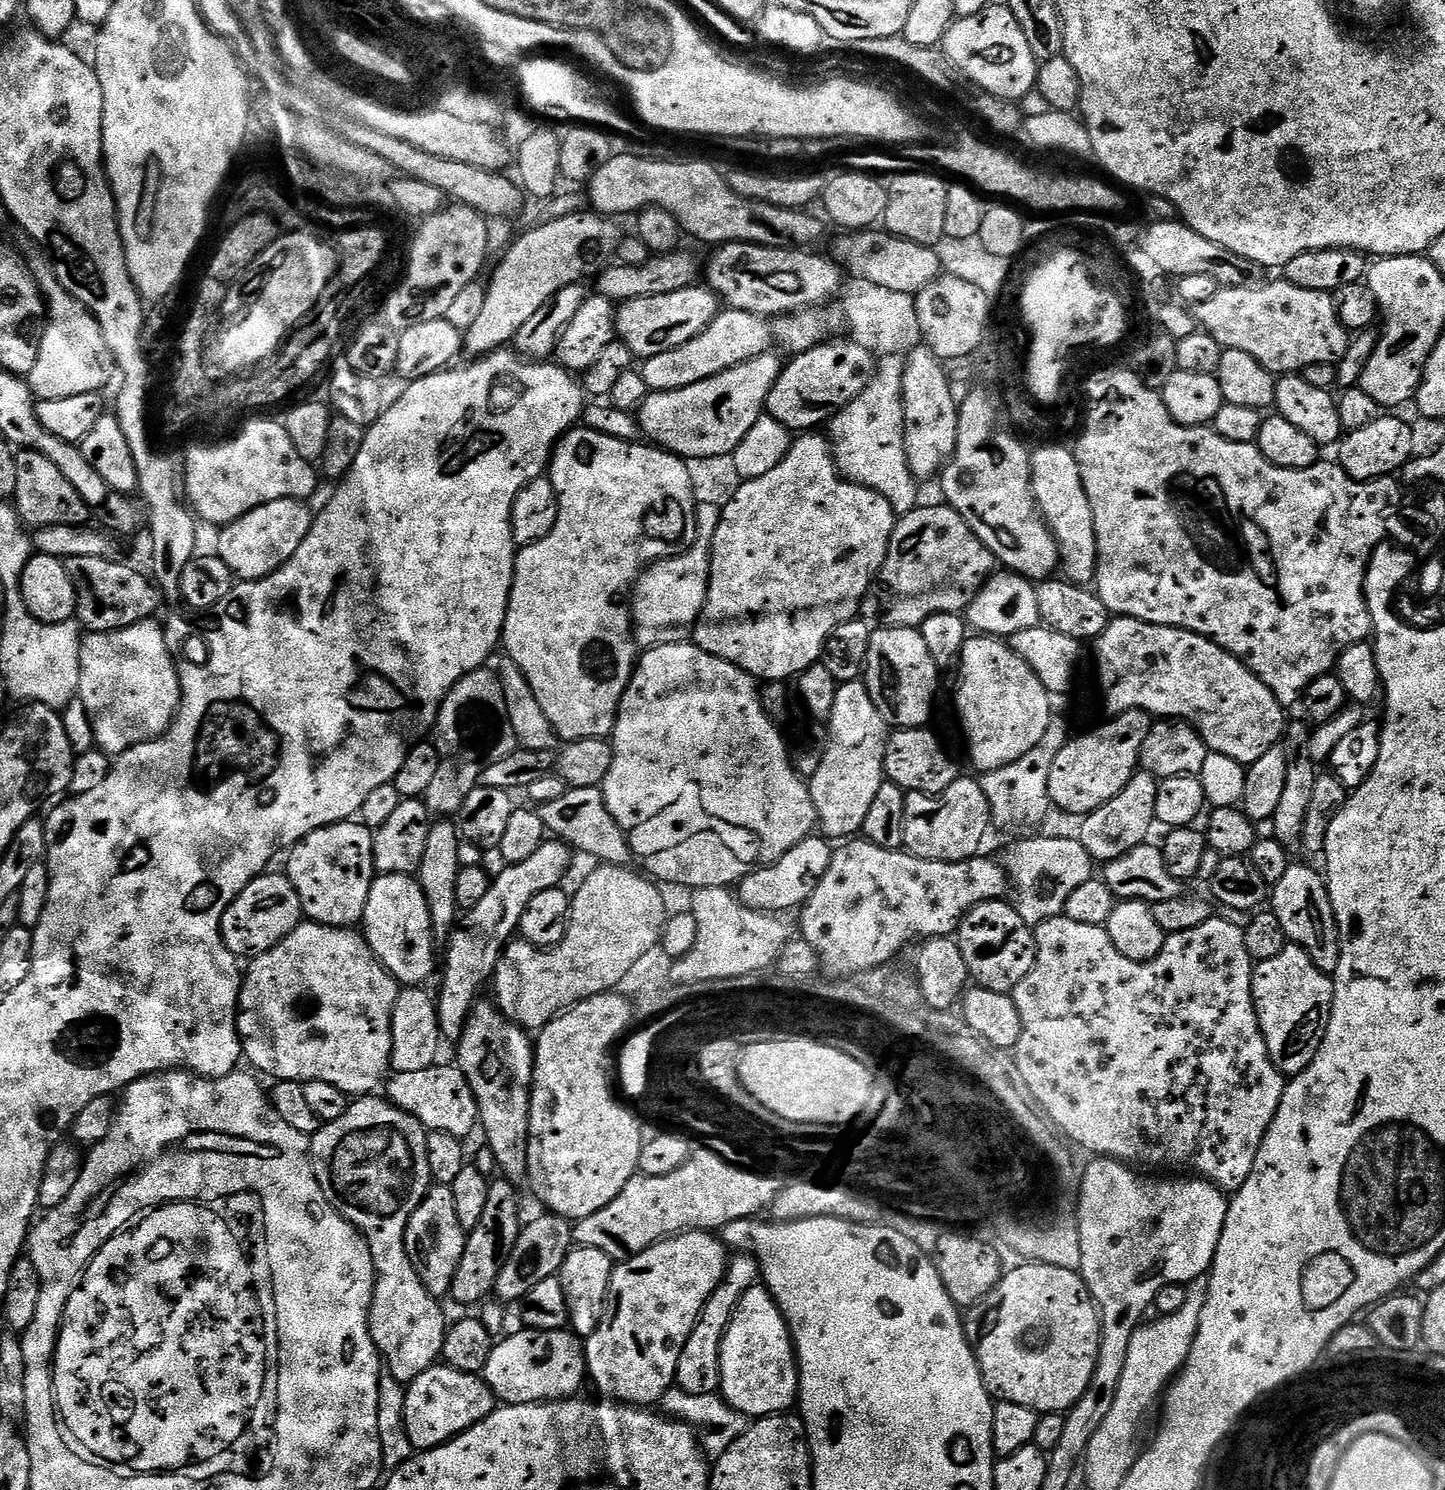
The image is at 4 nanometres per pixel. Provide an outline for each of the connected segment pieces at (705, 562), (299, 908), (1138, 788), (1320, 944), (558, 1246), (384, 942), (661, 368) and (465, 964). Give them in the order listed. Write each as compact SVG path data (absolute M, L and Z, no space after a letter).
M697 540L689 551L683 554L669 556L656 561L655 564L649 564L638 581L639 619L641 616L652 628L684 628L687 624L695 625L708 597L710 555L711 543Z
M265 870L250 881L230 902L222 914L220 925L228 949L237 957L259 954L282 942L305 919L304 903L292 879L283 871Z
M1140 770L1135 776L1126 782L1126 786L1118 794L1098 810L1089 812L1083 817L1084 824L1078 832L1078 839L1084 844L1086 850L1092 856L1093 861L1111 862L1122 852L1128 852L1131 848L1145 843L1149 839L1148 831L1152 824L1157 823L1156 799L1158 798L1158 780L1151 772Z
M1289 863L1286 874L1270 892L1270 908L1278 914L1289 941L1307 949L1313 961L1325 972L1335 973L1340 957L1340 927L1336 925L1334 906L1330 902L1328 881L1308 864Z
M543 1215L538 1217L537 1220L530 1221L529 1224L527 1221L521 1227L516 1248L505 1262L496 1283L495 1295L501 1301L523 1301L524 1295L530 1290L534 1290L534 1286L538 1286L538 1282L542 1282L546 1278L559 1273L560 1267L564 1264L564 1259L573 1247L573 1225L565 1220L563 1216Z
M385 872L383 874L377 875L376 879L372 881L370 886L370 898L366 898L366 910L364 911L364 918L362 921L362 932L363 935L368 938L368 945L372 947L376 956L379 958L381 964L396 977L397 981L404 986L420 986L432 976L432 971L437 971L438 968L438 958L436 962L436 943L438 943L438 937L434 929L432 928L432 914L430 906L428 905L428 895L424 893L424 887L420 884L419 879L415 875L409 874L407 872Z
M737 308L721 311L712 325L686 346L643 361L640 371L646 378L649 391L665 392L694 386L694 382L702 382L755 356L765 355L772 344L772 328L768 324L771 323L765 317L755 316L753 312L743 312Z
M560 838L545 839L544 844L534 850L534 854L525 860L509 863L504 866L508 868L495 873L490 890L486 890L486 895L465 911L468 912L465 916L463 913L458 927L450 937L452 946L448 950L448 958L442 962L444 977L440 980L440 992L438 991L436 1001L440 1035L445 1041L459 1041L468 1015L481 999L480 991L483 990L484 983L487 980L489 983L495 977L504 949L517 935L522 914L526 914L526 906L530 906L530 898L534 898L534 894L542 894L542 890L557 887L563 881L560 879L567 874L568 867L572 864L571 851L573 849Z

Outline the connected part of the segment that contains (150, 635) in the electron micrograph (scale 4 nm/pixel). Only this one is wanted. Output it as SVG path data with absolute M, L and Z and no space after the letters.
M136 624L133 628L116 628L109 632L89 631L83 637L78 699L89 712L99 751L107 752L113 758L118 757L127 748L156 739L172 725L176 711L180 709L180 673L177 657L166 636L165 640L152 624Z

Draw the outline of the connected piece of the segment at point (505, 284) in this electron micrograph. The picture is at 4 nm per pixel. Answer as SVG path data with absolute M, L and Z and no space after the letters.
M584 212L570 214L569 217L558 218L547 222L540 222L537 228L529 230L525 236L520 237L505 256L504 261L496 270L496 274L487 287L488 297L478 320L466 331L466 352L472 358L483 358L505 346L519 337L520 331L538 313L543 312L544 307L564 289L571 284L587 281L587 276L599 277L605 268L609 267L617 259L618 249L622 239L622 233L616 229L615 219Z

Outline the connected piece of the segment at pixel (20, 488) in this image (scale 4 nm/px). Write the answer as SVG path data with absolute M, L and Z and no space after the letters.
M21 451L16 456L16 464L17 488L14 504L29 525L78 524L84 526L91 521L88 519L94 514L93 509L83 500L74 482L70 482L70 478L66 478L66 474L62 474L62 470L44 452Z

